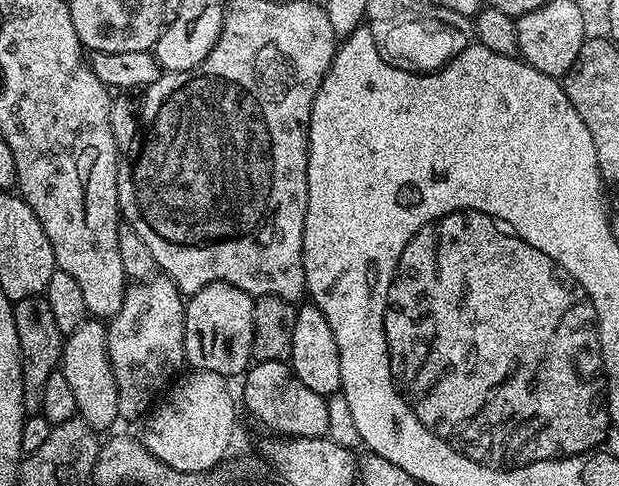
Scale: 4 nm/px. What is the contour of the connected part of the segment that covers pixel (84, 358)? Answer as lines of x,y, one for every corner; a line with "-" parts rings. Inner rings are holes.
88,318
73,330
63,342
61,371
69,382
75,399
75,410
89,426
96,430
111,428
119,420
117,410
117,382
107,357
107,330
98,319

